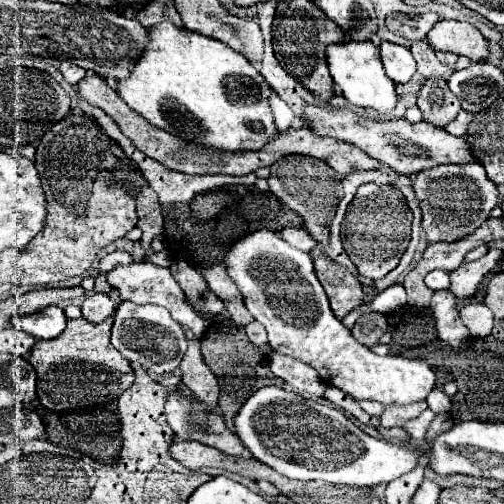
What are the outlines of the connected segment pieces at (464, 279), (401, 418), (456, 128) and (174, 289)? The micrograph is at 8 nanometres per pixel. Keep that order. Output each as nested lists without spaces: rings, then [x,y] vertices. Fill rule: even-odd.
[[[491,249],[485,257],[471,261],[471,263],[461,263],[455,271],[451,271],[451,291],[459,299],[469,299],[475,295],[481,279],[497,265],[497,261],[503,257],[501,249]]]
[[[415,403],[413,407],[385,407],[385,413],[381,415],[381,427],[403,427],[425,409],[427,403]]]
[[[461,111],[461,113],[457,115],[457,119],[455,119],[449,127],[445,127],[445,131],[449,131],[451,135],[457,135],[457,137],[465,137],[465,135],[467,135],[467,127],[469,127],[471,121],[473,121],[473,113]]]
[[[141,261],[141,263],[129,263],[125,267],[117,267],[113,271],[107,273],[107,281],[121,293],[121,299],[129,299],[133,303],[155,303],[165,307],[171,317],[181,323],[185,329],[191,329],[195,333],[195,337],[201,337],[207,329],[207,321],[193,309],[189,307],[185,293],[181,291],[181,287],[177,285],[177,281],[171,275],[169,267],[157,267],[155,263],[149,261]]]

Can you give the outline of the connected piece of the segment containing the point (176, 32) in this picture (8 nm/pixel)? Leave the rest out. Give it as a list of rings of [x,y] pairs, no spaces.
[[[163,21],[149,29],[149,47],[133,67],[133,77],[119,81],[119,97],[151,125],[213,147],[223,153],[259,151],[275,139],[269,97],[271,87],[265,77],[237,51],[217,39],[177,29]]]

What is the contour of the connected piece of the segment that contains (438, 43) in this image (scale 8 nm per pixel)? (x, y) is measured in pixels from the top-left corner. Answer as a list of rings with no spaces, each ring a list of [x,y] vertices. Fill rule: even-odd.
[[[439,21],[427,35],[433,51],[449,51],[469,57],[471,61],[483,61],[489,55],[483,35],[471,25],[461,21]]]

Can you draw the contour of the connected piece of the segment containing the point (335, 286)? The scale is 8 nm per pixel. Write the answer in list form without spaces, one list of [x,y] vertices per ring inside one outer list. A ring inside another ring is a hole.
[[[315,255],[315,271],[329,295],[331,309],[337,319],[343,319],[351,309],[365,301],[363,285],[345,267],[331,261],[327,255]]]

